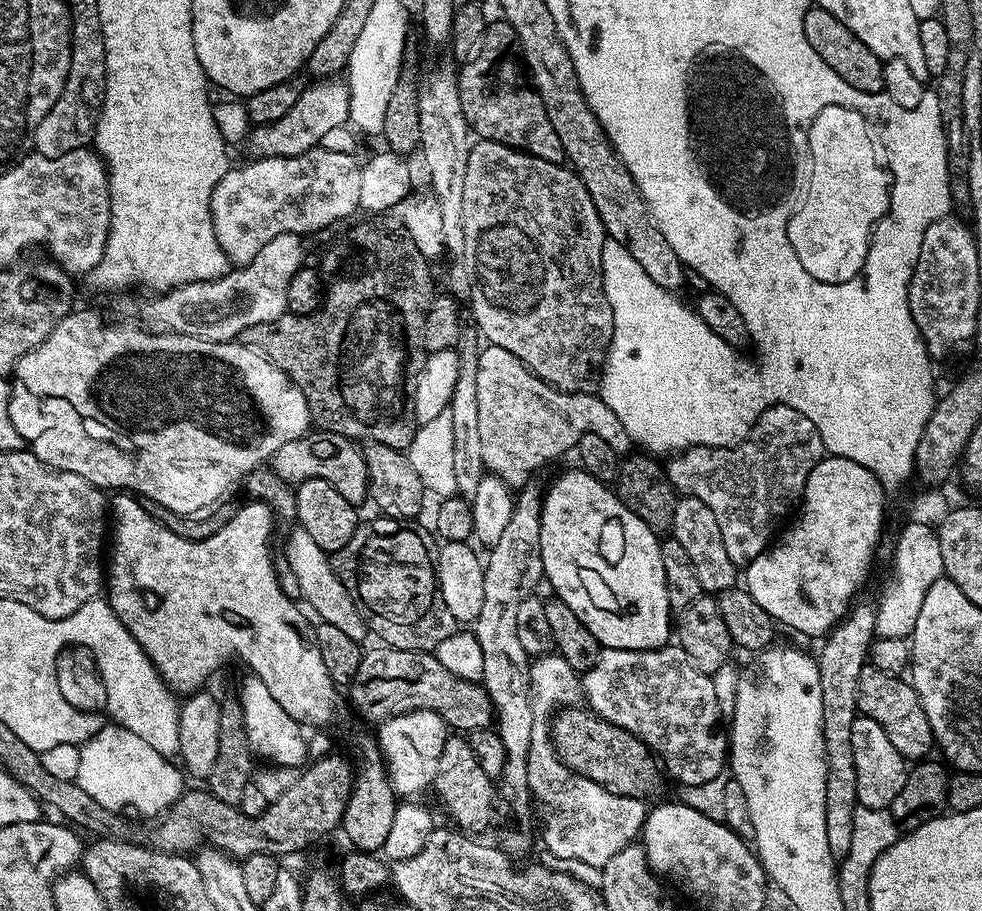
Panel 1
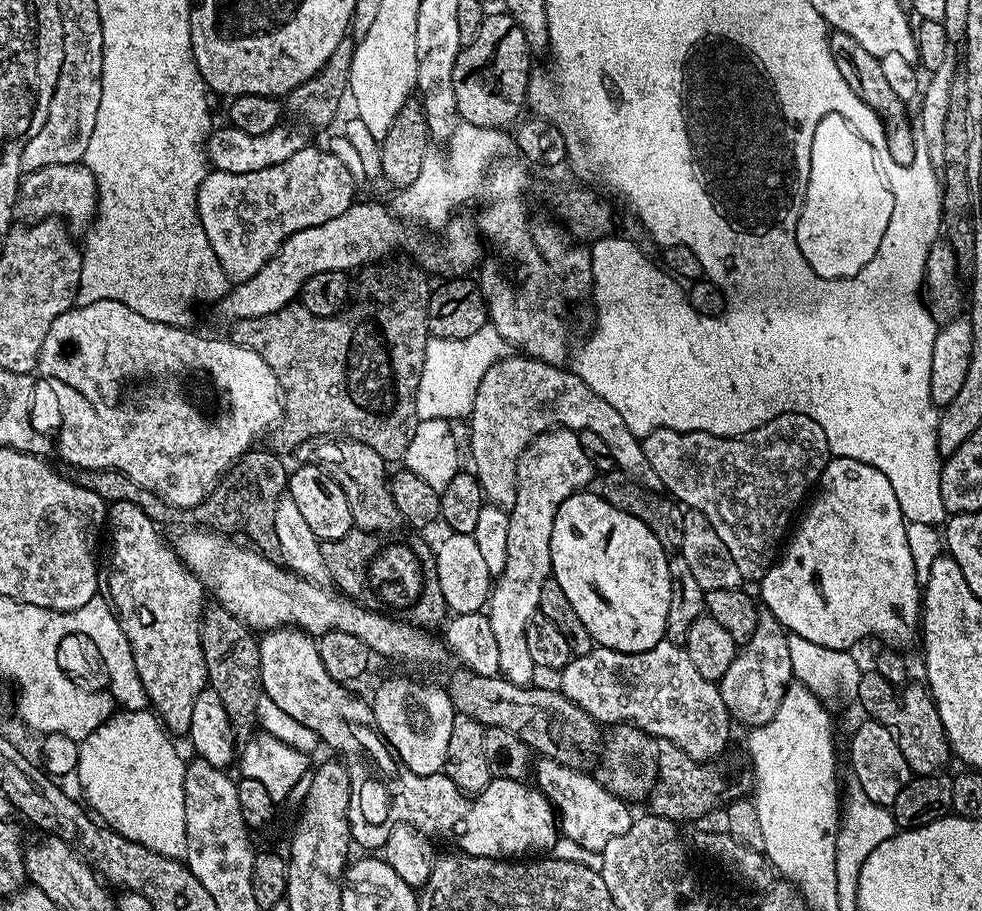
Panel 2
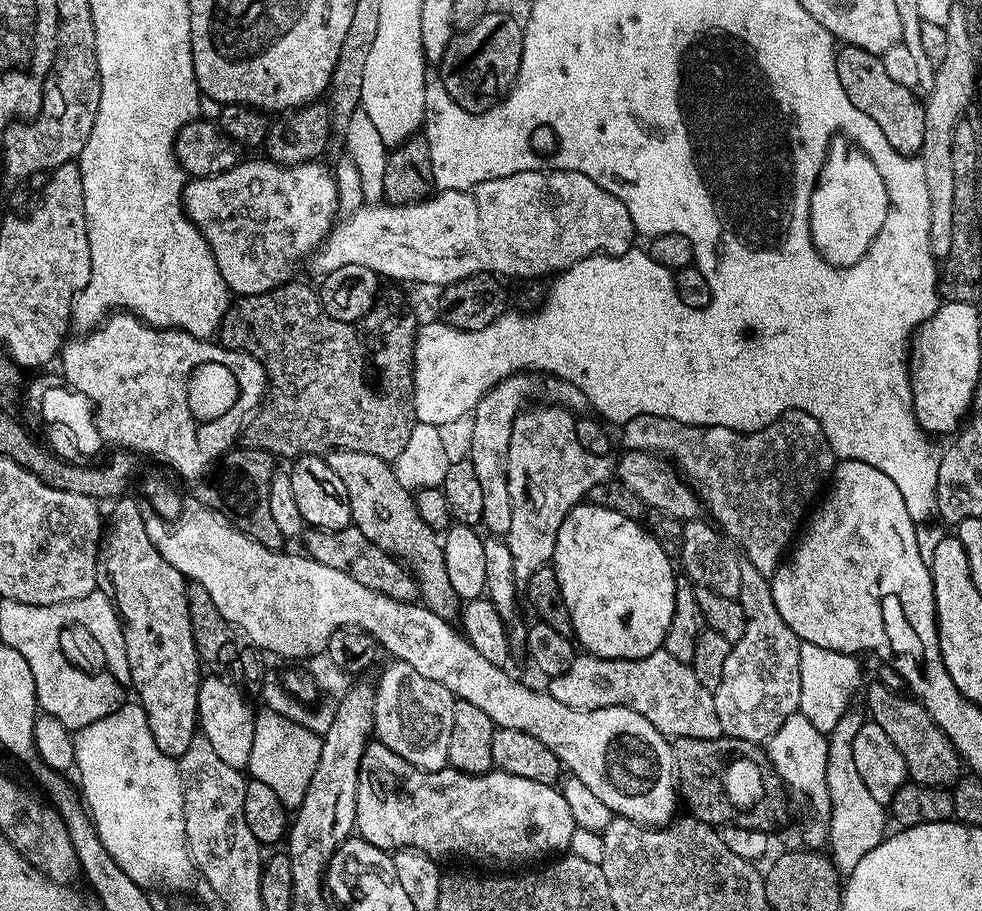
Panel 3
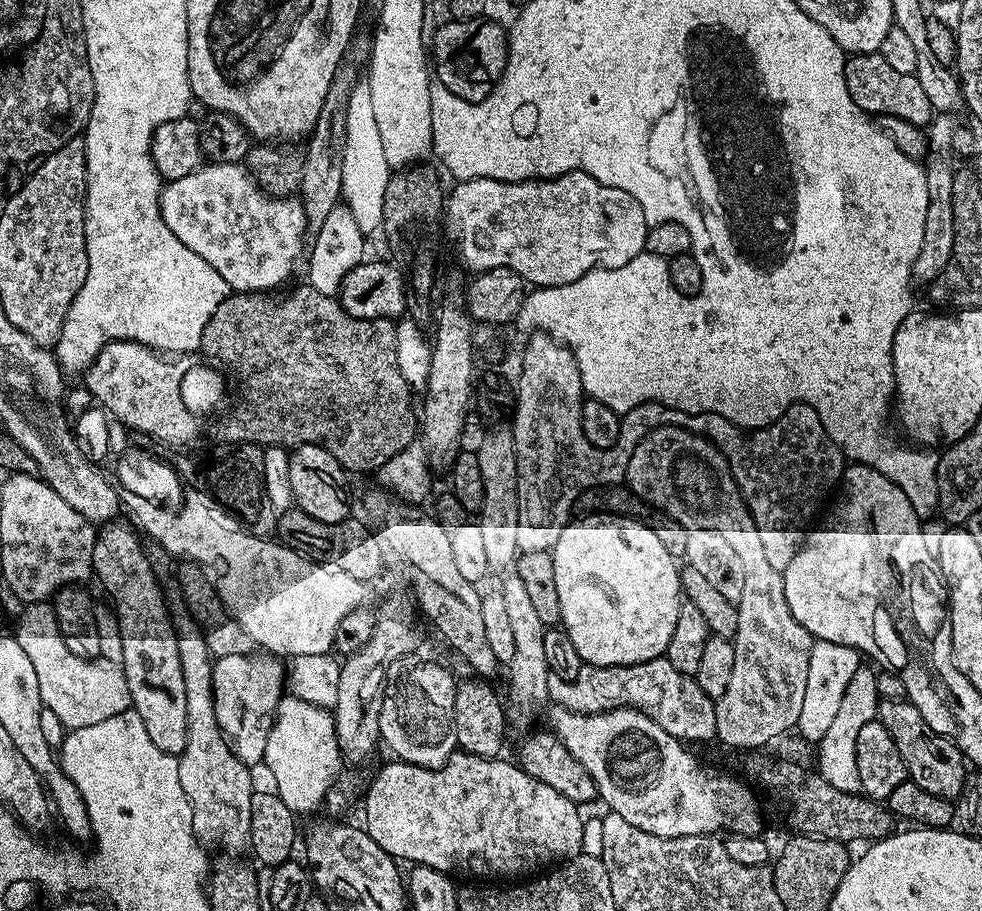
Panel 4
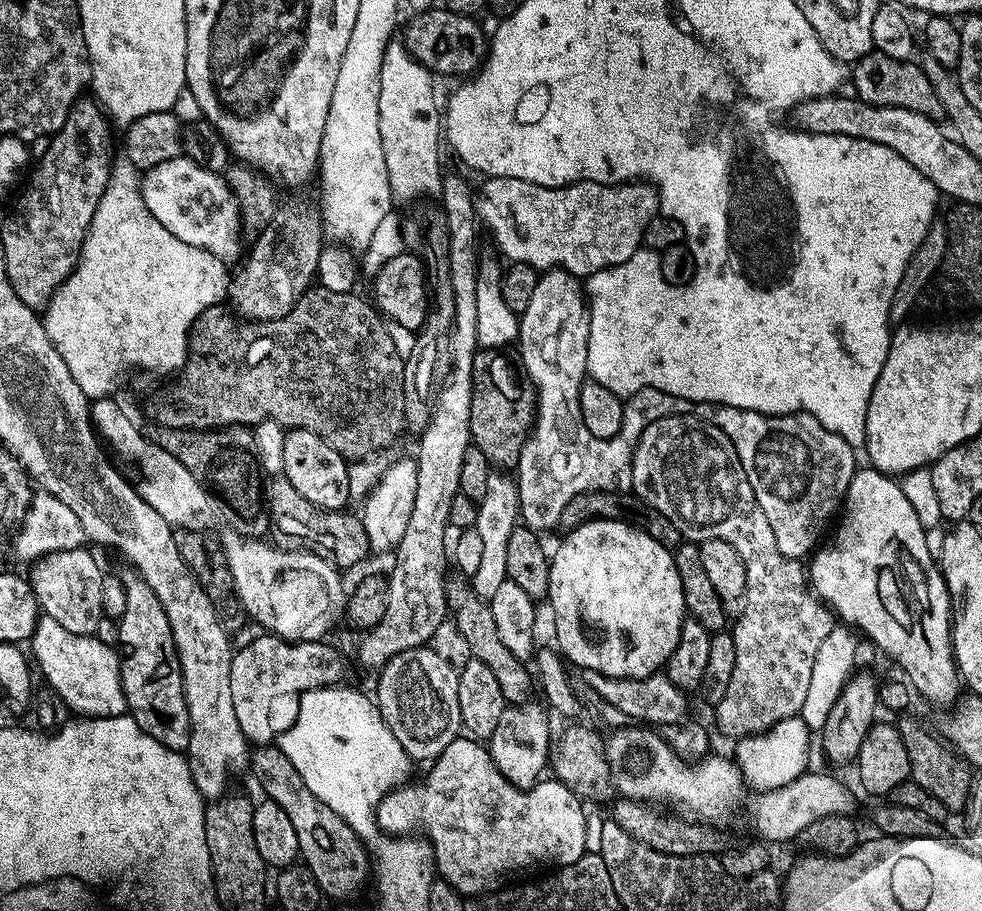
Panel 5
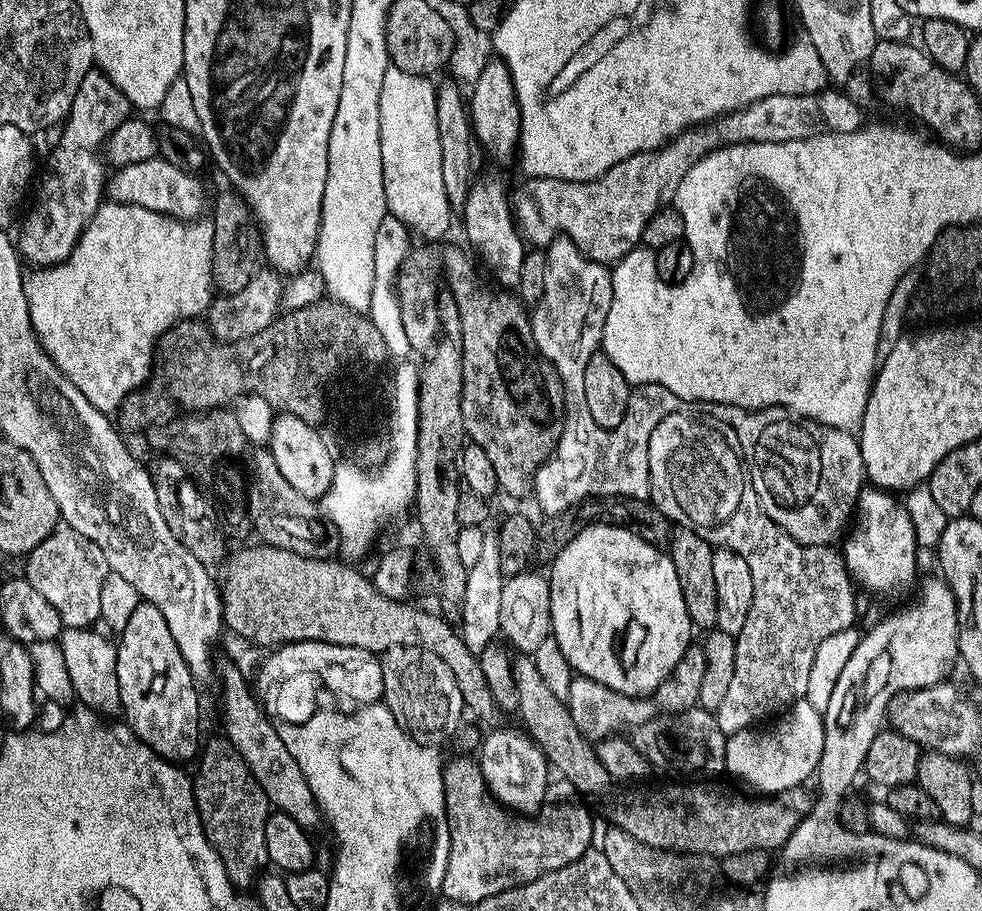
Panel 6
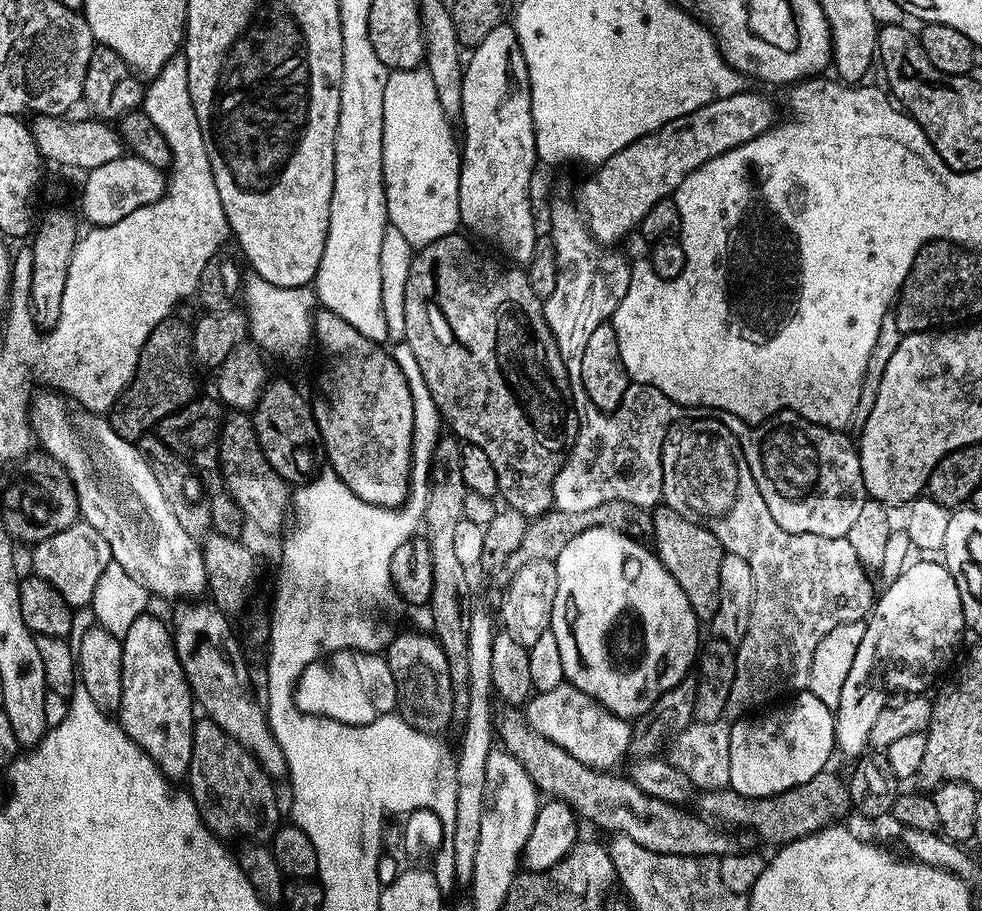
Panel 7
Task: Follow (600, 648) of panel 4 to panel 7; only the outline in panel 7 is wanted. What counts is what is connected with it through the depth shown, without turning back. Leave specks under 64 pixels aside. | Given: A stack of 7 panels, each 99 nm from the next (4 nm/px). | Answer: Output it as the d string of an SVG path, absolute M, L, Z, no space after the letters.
M591 528L578 534L578 538L570 538L562 554L554 557L558 590L554 594L550 631L558 638L565 681L629 722L635 721L635 716L647 717L658 698L693 671L702 640L696 633L698 621L690 602L686 602L686 594L682 594L682 586L674 582L655 551L647 552L643 547L647 548L621 532Z

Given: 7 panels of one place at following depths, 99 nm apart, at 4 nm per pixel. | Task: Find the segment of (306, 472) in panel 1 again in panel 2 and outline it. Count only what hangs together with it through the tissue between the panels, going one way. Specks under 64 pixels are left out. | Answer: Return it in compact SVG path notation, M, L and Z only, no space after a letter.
M343 438L307 440L296 447L294 459L297 465L313 464L325 468L334 482L342 486L342 494L346 494L346 502L350 502L352 523L359 531L385 534L384 532L392 532L396 527L401 527L402 521L398 506L394 506L389 477L384 477L386 462L378 454L374 454L370 446Z

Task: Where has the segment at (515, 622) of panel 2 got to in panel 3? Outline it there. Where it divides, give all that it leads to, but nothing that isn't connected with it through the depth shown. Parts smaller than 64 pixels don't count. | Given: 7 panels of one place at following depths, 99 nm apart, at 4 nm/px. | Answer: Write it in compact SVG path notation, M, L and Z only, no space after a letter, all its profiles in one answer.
M548 402L545 405L545 408L532 406L521 411L512 424L512 433L508 439L508 485L512 503L512 521L506 539L510 546L510 554L514 558L514 570L520 578L533 576L538 569L551 561L558 530L566 514L587 497L591 488L598 486L603 480L613 479L614 476L614 464L613 461L611 464L608 456L590 454L590 450L586 450L582 442L578 442L577 417L569 409L555 402Z

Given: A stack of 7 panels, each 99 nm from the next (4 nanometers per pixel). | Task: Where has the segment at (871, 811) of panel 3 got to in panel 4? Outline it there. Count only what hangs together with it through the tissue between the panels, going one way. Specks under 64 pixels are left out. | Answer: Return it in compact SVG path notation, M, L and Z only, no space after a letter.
M868 666L854 670L854 678L850 678L850 686L846 686L846 694L842 694L842 703L838 705L837 716L830 721L826 735L818 741L820 748L818 771L822 778L826 778L826 782L830 782L830 786L834 786L834 790L855 794L860 792L856 753L858 733L862 731L862 726L866 726L866 722L877 719L880 702L880 695L876 689L876 672Z

